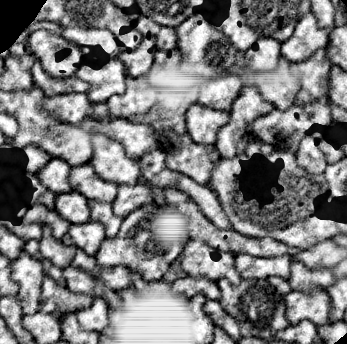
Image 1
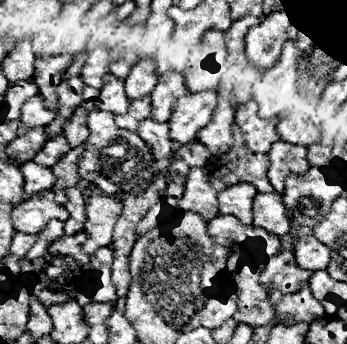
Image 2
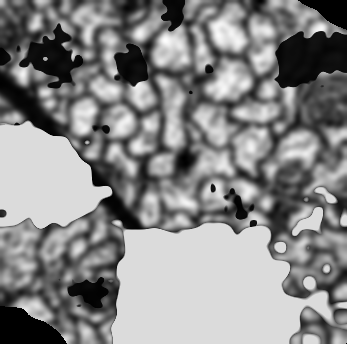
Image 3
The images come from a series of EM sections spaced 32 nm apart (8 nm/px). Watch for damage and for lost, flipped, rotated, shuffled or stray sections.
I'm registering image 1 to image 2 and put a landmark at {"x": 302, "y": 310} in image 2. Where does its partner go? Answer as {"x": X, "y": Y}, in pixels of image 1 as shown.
{"x": 318, "y": 70}

